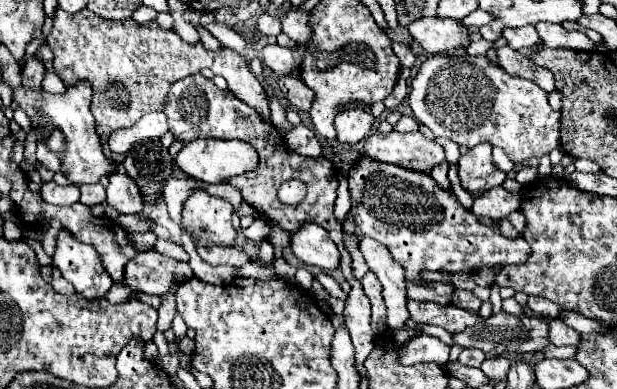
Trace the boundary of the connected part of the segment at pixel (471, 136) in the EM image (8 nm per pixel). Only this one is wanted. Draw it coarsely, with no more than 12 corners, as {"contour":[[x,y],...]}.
{"contour":[[485,56],[423,62],[409,106],[435,138],[513,164],[559,146],[559,112]]}

